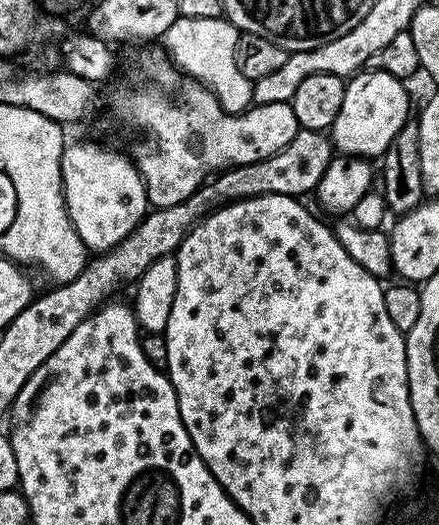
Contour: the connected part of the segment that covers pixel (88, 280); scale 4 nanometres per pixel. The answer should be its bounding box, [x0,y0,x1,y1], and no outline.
[53,129,336,325]

